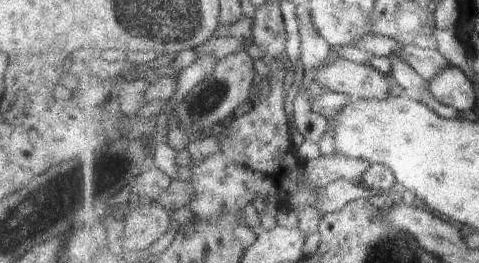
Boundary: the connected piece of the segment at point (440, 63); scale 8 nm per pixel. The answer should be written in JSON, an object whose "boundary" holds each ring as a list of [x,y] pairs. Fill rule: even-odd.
{"boundary":[[[399,43],[392,53],[397,53],[401,59],[405,59],[429,83],[435,77],[439,77],[439,73],[445,71],[449,65],[452,65],[451,61],[439,49],[423,49],[412,44]]]}

